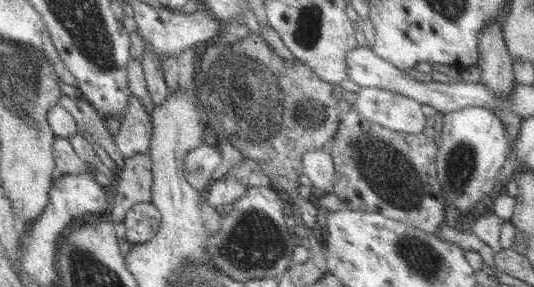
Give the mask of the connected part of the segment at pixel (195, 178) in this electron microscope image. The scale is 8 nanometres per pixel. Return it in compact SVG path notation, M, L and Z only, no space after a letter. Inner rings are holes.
M200 144L182 160L184 181L196 191L204 193L211 182L210 175L220 162L221 156L216 148Z

